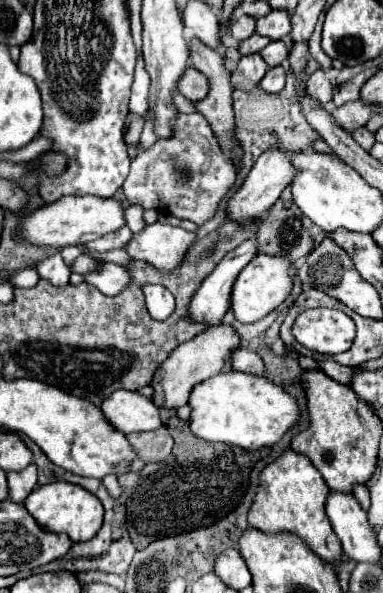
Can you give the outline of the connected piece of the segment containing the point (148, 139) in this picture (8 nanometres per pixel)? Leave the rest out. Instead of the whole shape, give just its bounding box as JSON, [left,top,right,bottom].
[141,114,157,148]

